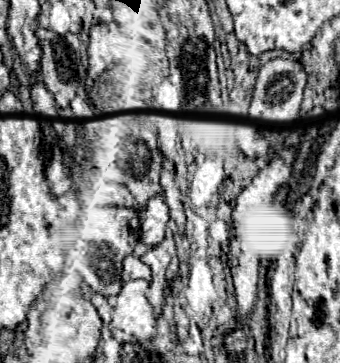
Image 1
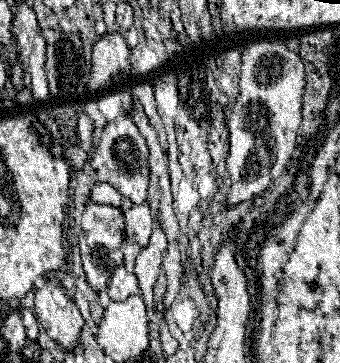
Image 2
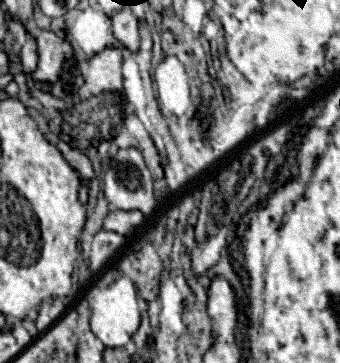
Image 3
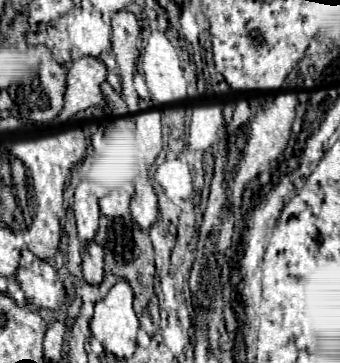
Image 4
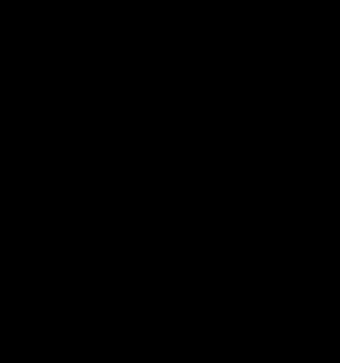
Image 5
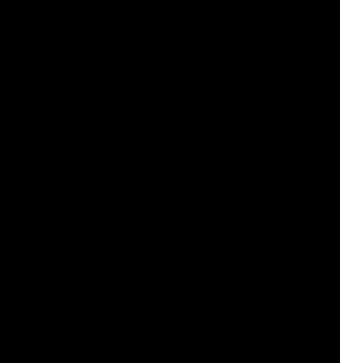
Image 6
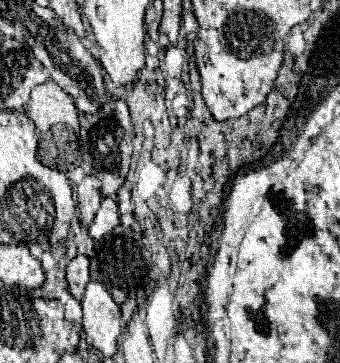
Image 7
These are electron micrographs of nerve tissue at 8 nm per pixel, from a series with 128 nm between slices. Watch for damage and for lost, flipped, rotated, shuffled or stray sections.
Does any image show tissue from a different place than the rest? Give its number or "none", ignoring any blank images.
none

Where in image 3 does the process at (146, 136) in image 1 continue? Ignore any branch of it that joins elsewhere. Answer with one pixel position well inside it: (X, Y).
(129, 186)

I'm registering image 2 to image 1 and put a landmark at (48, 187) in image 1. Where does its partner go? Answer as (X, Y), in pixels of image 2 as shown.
(40, 169)

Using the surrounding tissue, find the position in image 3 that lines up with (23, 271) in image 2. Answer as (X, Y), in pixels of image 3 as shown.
(31, 305)

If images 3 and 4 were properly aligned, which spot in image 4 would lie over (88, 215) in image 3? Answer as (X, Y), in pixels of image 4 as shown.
(74, 172)

